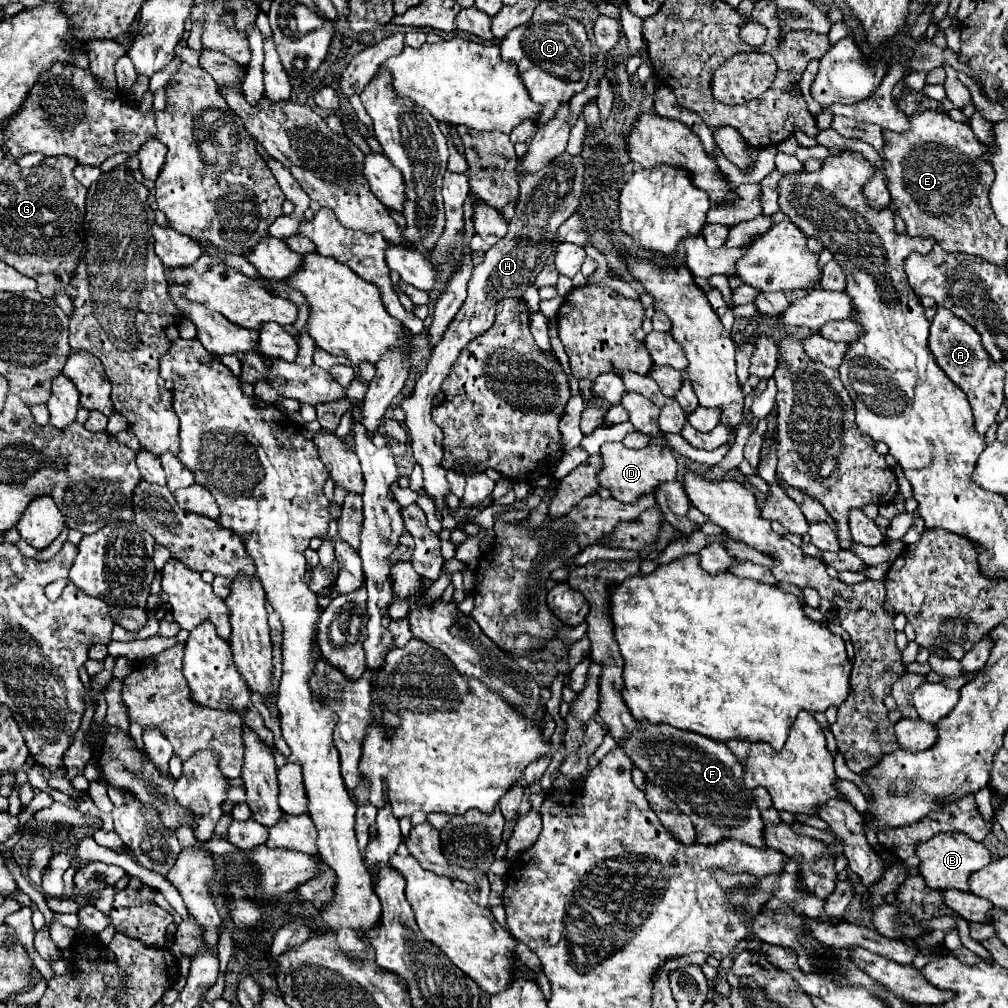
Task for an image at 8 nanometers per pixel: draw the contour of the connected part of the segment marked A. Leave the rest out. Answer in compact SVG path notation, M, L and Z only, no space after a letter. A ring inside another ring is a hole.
M937 308L937 314L931 320L929 350L949 380L953 380L953 384L967 394L975 416L975 428L979 434L985 434L995 422L995 416L1003 404L1003 368L999 368L999 364L987 356L979 332L945 308Z

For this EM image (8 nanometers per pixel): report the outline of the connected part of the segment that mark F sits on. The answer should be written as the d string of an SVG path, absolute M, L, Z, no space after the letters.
M641 720L639 728L619 746L625 748L633 766L645 774L645 780L663 788L669 800L691 818L699 844L711 846L733 838L749 846L767 848L761 812L753 800L753 792L743 782L743 764L723 742L667 724L647 724L647 720Z

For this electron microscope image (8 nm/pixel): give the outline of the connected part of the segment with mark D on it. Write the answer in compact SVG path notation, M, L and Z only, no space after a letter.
M607 442L601 448L603 454L603 470L599 472L599 482L603 488L611 492L613 498L621 500L623 504L635 504L641 496L653 494L655 488L663 482L671 482L677 478L677 460L673 450L663 444L651 444L643 450L633 450L623 446L621 442Z

